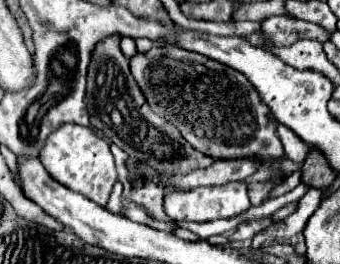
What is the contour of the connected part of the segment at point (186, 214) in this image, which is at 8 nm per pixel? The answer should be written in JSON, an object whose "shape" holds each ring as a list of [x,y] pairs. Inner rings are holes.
{"shape":[[[226,183],[222,187],[200,187],[192,191],[174,191],[166,197],[166,215],[174,221],[214,221],[230,219],[250,207],[246,185]]]}

